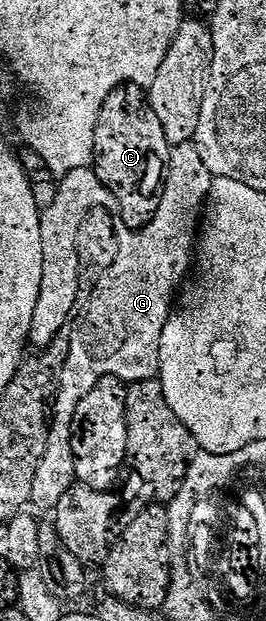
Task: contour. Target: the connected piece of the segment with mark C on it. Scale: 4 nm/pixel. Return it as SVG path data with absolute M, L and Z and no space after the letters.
M122 85L108 95L96 139L96 172L103 183L117 190L127 203L137 208L139 218L149 218L157 213L160 194L168 176L172 146L143 86Z

